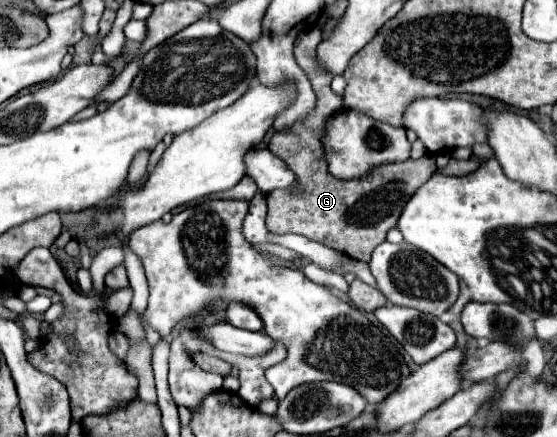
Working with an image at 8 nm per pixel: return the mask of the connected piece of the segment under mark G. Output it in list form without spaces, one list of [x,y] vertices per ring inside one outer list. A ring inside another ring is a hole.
[[[318,26],[298,34],[294,44],[294,56],[298,66],[308,74],[314,94],[316,106],[302,120],[292,124],[288,130],[274,132],[270,138],[268,150],[282,158],[286,166],[296,174],[296,190],[272,190],[268,200],[268,216],[266,228],[274,234],[302,234],[310,240],[316,240],[328,248],[334,248],[354,260],[368,262],[372,250],[386,240],[386,232],[396,226],[398,214],[402,206],[414,194],[422,182],[426,182],[436,172],[436,162],[432,154],[424,154],[418,160],[406,162],[388,162],[372,168],[364,178],[342,180],[334,178],[328,172],[328,162],[324,156],[324,134],[326,134],[326,118],[334,114],[334,110],[342,108],[342,96],[336,96],[330,90],[332,74],[324,72],[316,62],[316,46],[322,40],[322,30]]]

